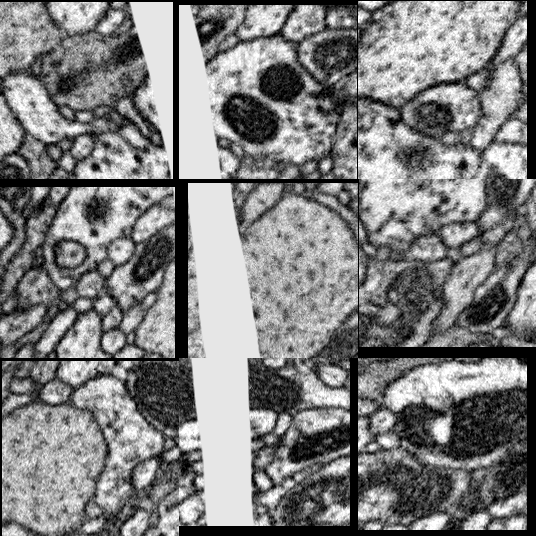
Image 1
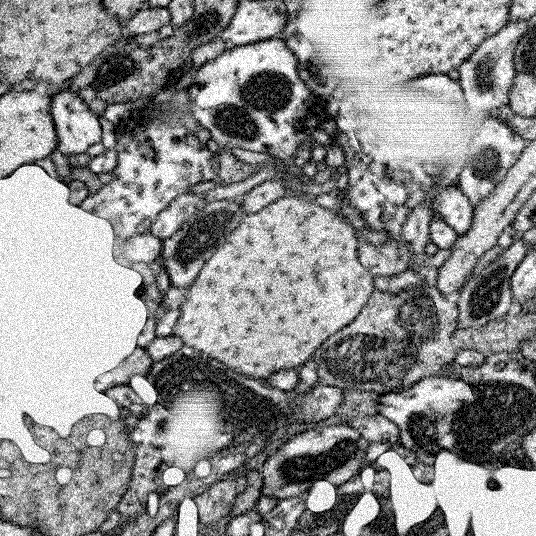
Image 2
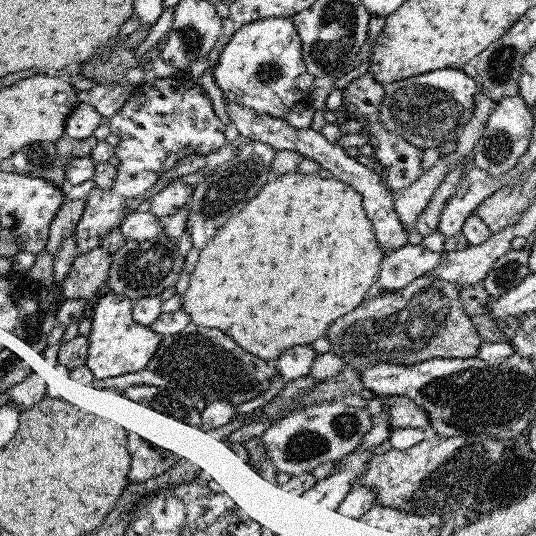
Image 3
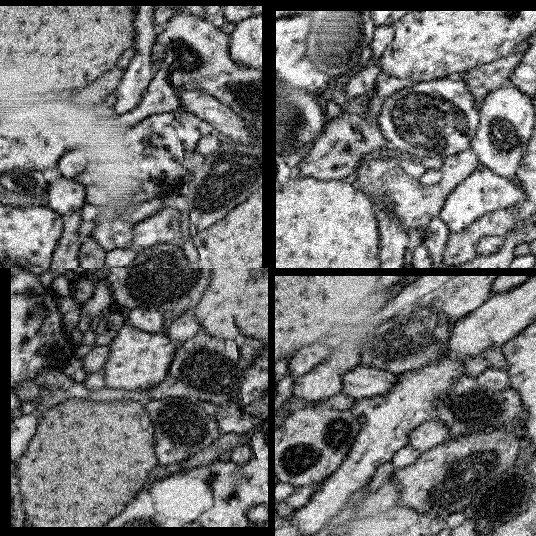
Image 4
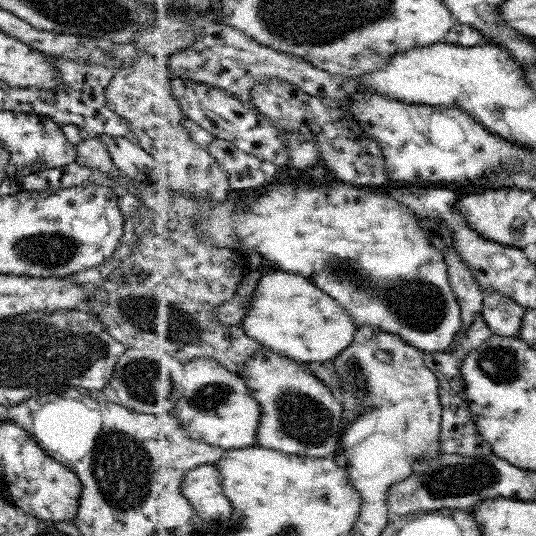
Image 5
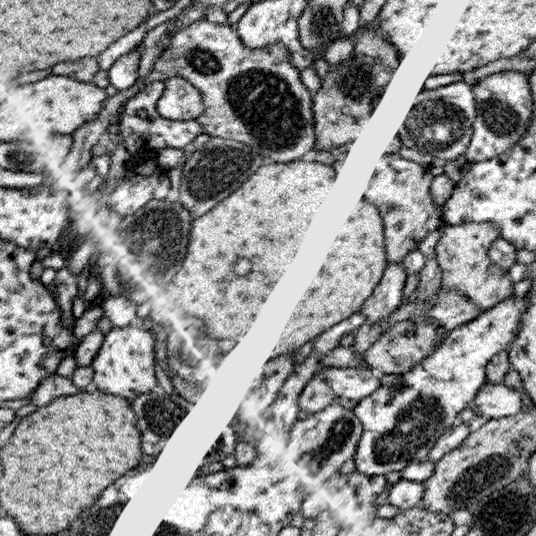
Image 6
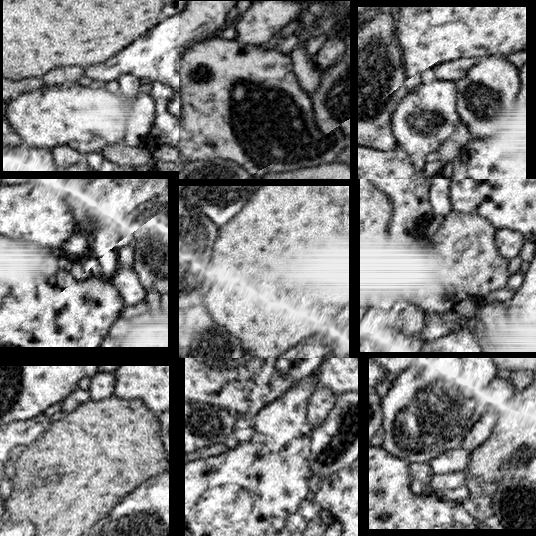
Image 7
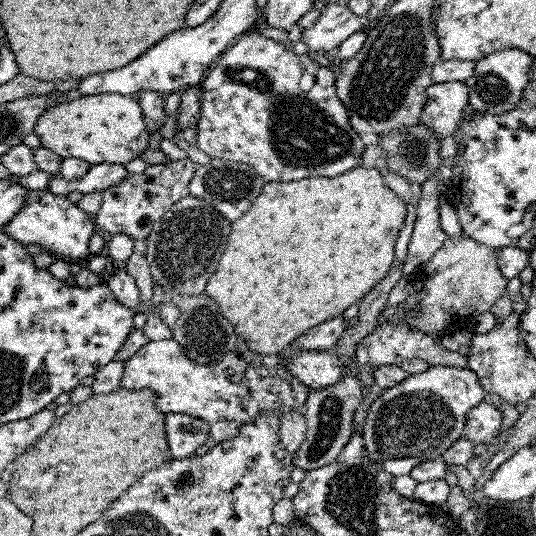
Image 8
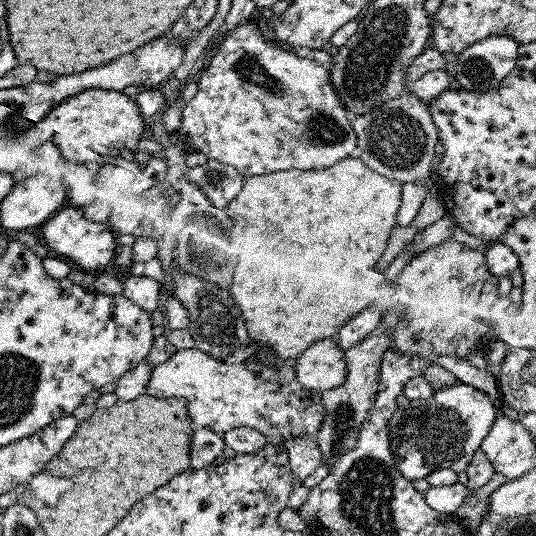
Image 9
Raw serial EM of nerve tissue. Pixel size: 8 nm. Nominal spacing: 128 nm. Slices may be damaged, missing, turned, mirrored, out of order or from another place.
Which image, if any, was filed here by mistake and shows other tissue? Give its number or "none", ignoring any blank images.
5

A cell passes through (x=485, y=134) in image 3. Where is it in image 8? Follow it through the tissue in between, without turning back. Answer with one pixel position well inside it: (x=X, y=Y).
(x=500, y=80)

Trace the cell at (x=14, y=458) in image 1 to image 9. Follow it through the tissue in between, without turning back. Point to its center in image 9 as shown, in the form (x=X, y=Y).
(x=122, y=454)

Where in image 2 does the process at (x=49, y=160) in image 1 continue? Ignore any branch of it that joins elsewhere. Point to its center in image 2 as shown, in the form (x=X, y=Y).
(x=61, y=160)

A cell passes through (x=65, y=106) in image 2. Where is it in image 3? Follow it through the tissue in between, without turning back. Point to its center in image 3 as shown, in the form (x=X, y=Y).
(x=85, y=118)

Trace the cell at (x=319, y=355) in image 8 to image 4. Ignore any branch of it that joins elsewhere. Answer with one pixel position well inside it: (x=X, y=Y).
(x=363, y=382)

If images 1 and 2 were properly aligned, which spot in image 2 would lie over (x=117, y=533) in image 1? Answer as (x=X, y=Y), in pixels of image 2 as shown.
(x=142, y=535)

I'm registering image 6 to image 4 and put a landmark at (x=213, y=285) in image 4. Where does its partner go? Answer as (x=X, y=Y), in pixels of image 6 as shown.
(x=177, y=268)

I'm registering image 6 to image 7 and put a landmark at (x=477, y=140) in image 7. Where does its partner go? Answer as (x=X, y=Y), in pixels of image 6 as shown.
(x=490, y=142)

